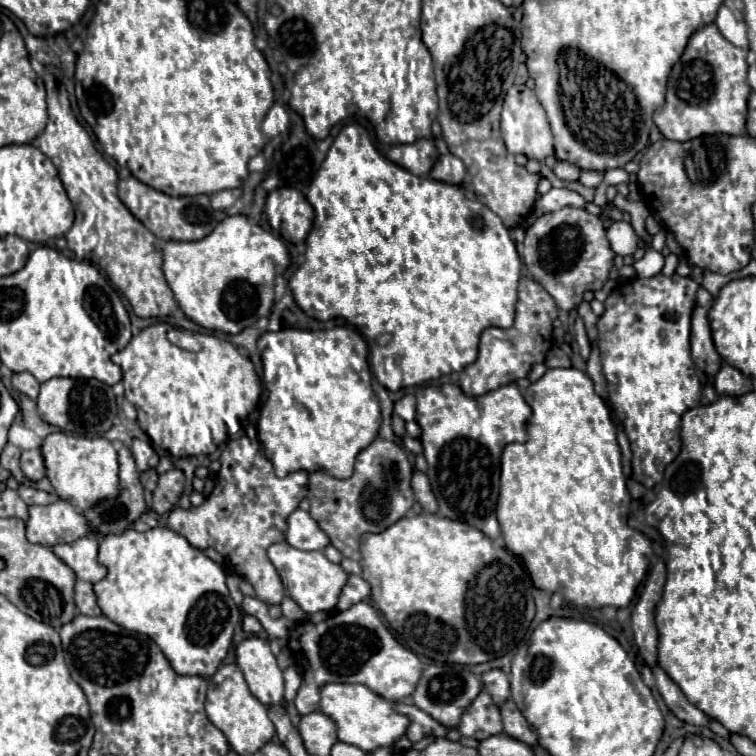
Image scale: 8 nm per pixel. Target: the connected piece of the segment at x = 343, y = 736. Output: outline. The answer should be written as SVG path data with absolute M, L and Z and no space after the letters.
M326 684L322 688L320 706L322 712L336 722L338 740L352 746L360 746L360 750L364 752L374 752L378 748L396 744L400 738L406 736L406 730L410 726L408 716L396 712L390 700L380 698L364 684Z

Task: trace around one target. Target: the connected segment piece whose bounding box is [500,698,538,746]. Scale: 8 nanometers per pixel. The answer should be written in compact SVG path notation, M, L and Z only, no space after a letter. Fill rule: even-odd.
M508 698L508 702L504 702L504 706L500 706L502 712L502 722L504 722L504 732L520 742L526 742L530 746L536 746L536 732L534 728L526 722L526 718L520 714L520 710L516 708L516 704Z

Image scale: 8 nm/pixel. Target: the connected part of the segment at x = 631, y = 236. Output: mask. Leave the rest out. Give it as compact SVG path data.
M614 222L608 230L608 240L610 246L614 250L614 254L618 256L632 256L638 248L638 236L634 232L634 228L628 222Z

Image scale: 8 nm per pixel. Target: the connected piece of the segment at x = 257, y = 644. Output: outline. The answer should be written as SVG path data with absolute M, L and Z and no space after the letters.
M248 636L236 646L236 664L244 672L250 692L266 706L286 706L284 676L278 668L270 642L260 636Z

